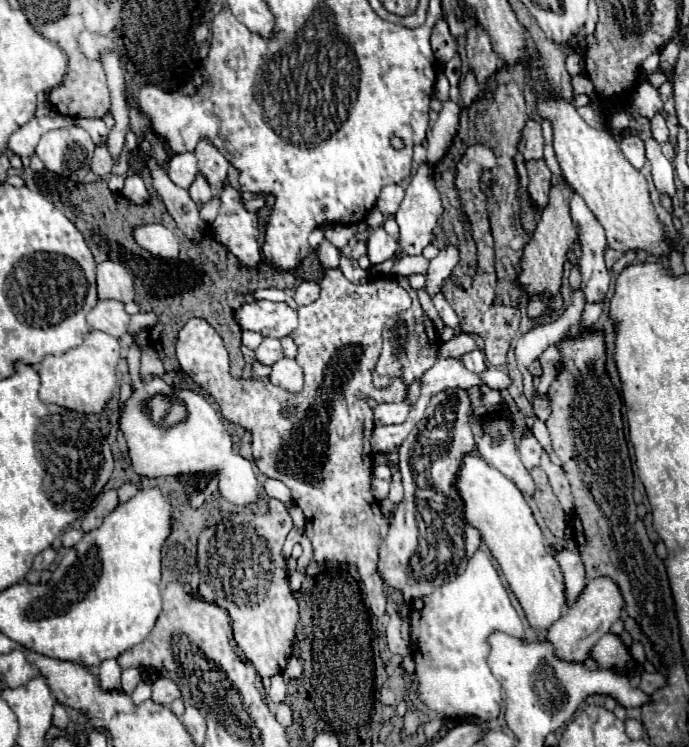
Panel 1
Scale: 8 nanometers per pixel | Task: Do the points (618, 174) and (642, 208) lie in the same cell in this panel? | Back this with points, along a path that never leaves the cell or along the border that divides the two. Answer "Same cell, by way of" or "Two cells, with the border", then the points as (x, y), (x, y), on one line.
Same cell, by way of (628, 193)

